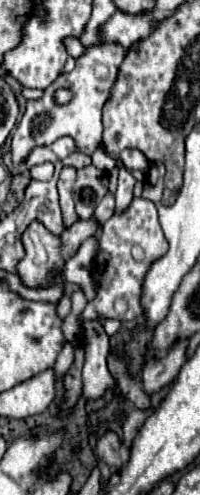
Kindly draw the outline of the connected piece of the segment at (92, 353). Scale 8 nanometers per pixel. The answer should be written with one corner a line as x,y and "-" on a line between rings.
100,321
84,323
82,331
88,341
84,373
82,373
84,397
86,397
86,401
96,401
96,399
104,397
106,391
112,391
116,387
116,381
106,367
110,343
108,343
108,335
104,333

